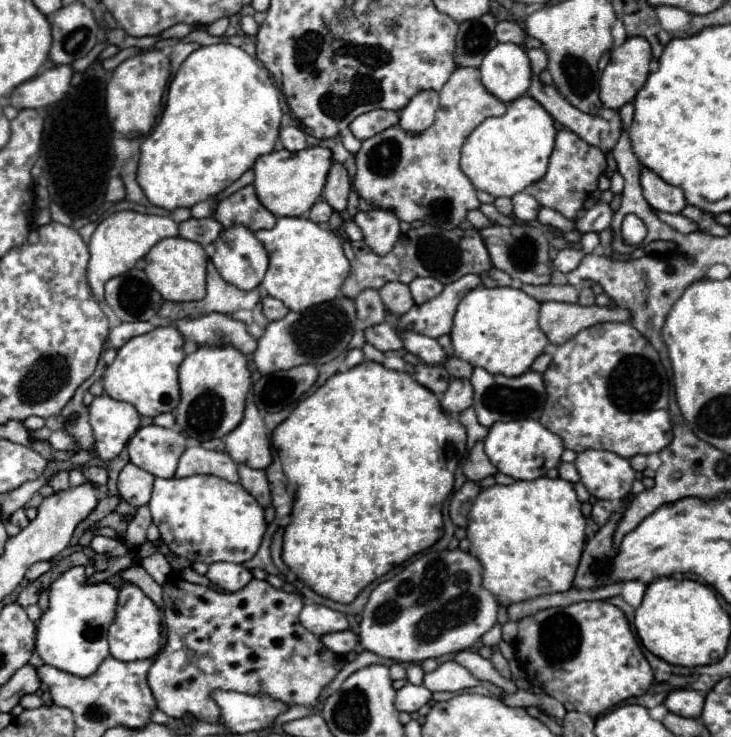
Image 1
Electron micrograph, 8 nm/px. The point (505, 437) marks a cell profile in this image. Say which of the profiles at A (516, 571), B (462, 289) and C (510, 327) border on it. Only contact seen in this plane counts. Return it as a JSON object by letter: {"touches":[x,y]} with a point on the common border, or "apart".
{"A":{"touches":[530,479]},"B":"apart","C":"apart"}

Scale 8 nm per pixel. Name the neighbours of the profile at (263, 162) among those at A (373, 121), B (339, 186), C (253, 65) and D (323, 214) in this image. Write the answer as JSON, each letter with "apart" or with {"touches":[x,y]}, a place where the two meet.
{"A":"apart","B":{"touches":[327,178]},"C":{"touches":[262,155]},"D":{"touches":[313,205]}}

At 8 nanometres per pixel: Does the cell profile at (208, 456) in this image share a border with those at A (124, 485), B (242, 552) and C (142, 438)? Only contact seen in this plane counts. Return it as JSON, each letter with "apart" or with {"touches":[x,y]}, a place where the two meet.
{"A":"apart","B":{"touches":[208,474]},"C":{"touches":[178,460]}}

